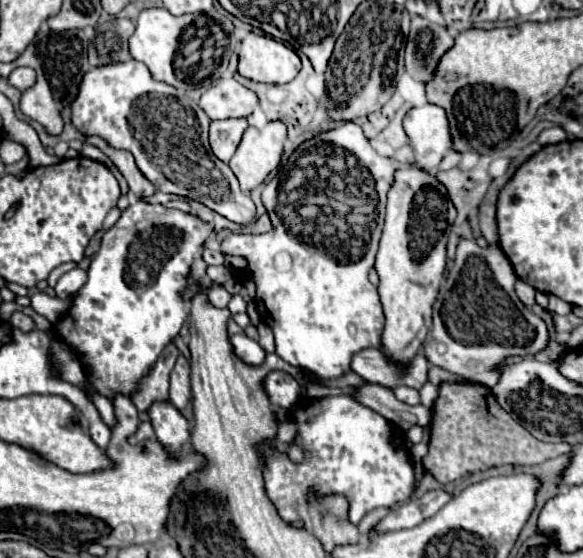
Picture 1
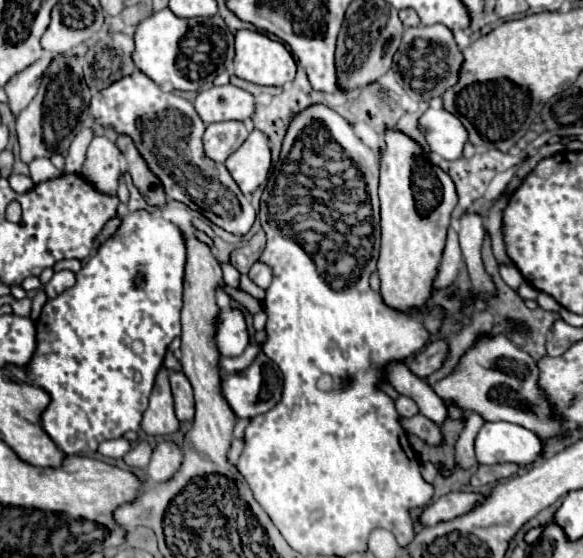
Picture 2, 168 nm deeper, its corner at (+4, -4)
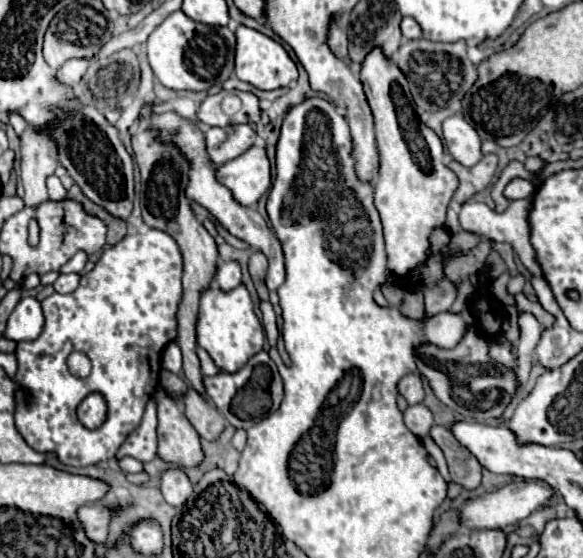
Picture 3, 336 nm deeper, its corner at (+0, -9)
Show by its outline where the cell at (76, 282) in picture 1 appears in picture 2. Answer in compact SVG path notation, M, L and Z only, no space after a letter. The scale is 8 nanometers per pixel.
M61 270L61 272L53 274L49 284L45 286L45 294L47 294L47 298L57 298L61 292L73 288L73 284L75 284L75 274L71 270Z

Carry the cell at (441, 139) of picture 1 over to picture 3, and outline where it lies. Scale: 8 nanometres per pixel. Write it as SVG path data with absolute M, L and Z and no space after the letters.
M461 115L443 121L443 135L455 161L467 167L473 167L481 161L481 137Z

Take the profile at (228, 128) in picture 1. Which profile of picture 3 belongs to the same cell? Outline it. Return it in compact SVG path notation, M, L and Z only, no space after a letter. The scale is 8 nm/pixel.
M227 125L209 127L205 133L207 155L213 163L223 165L241 153L245 153L255 143L255 131L249 125Z

